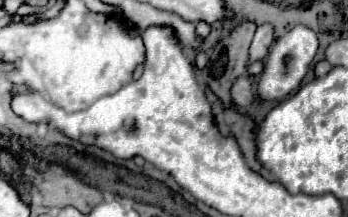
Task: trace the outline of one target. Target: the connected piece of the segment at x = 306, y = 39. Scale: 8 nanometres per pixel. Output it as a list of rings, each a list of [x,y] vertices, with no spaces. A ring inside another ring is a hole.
[[[297,25],[295,29],[291,29],[289,33],[285,33],[271,49],[267,61],[265,61],[265,69],[261,73],[261,81],[259,81],[259,97],[263,101],[271,101],[271,99],[285,99],[291,91],[295,91],[301,83],[301,79],[307,75],[307,71],[313,67],[313,57],[317,51],[317,35],[303,27]]]

